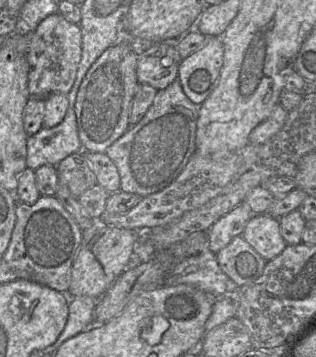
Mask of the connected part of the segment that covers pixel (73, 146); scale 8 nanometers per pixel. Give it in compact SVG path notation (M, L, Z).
M77 78L67 94L68 108L62 122L52 128L42 127L36 134L27 137L26 168L56 167L68 155L83 150L75 115L75 99L81 84L76 82Z

